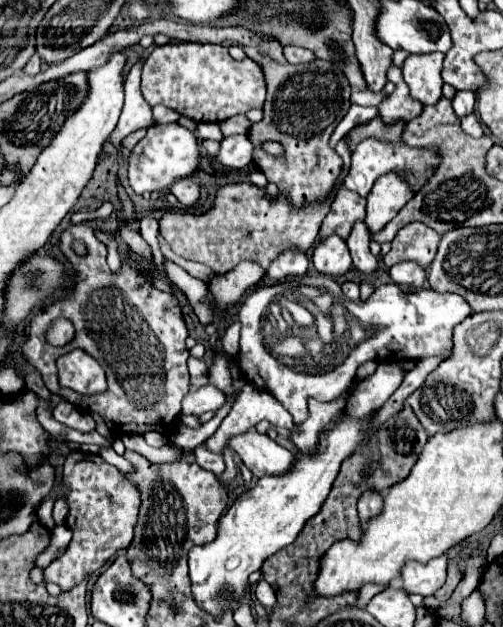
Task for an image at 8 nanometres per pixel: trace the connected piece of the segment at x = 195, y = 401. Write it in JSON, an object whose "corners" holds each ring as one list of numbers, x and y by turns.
{"corners":[[205,385,199,389,191,389,183,401,183,413,185,415,203,415,207,411,217,411,225,405,225,395,213,387,213,385]]}

